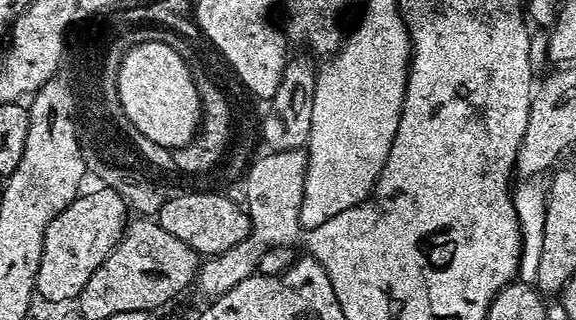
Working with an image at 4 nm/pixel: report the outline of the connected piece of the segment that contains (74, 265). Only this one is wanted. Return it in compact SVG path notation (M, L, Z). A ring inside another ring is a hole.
M102 185L99 191L79 194L51 221L44 233L44 253L36 273L35 292L48 301L78 299L85 283L122 239L128 208L120 193Z

